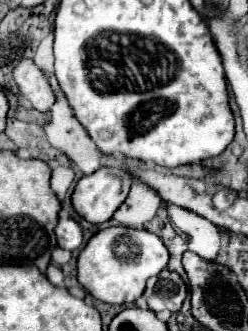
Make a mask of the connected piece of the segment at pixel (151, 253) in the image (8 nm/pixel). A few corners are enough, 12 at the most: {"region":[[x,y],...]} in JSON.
{"region":[[107,227],[77,259],[99,301],[133,303],[167,267],[163,241]]}

